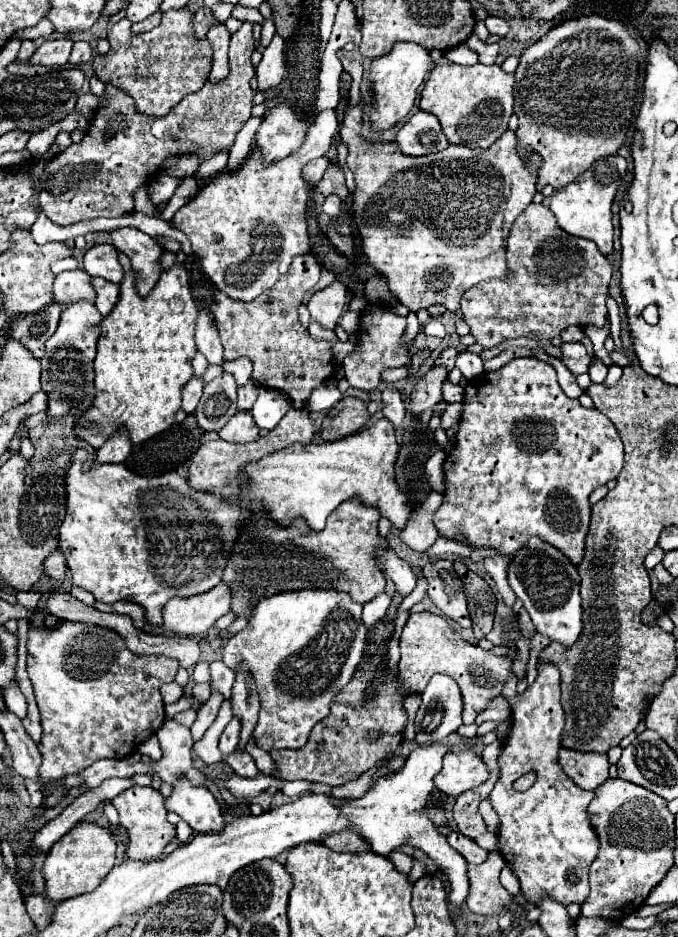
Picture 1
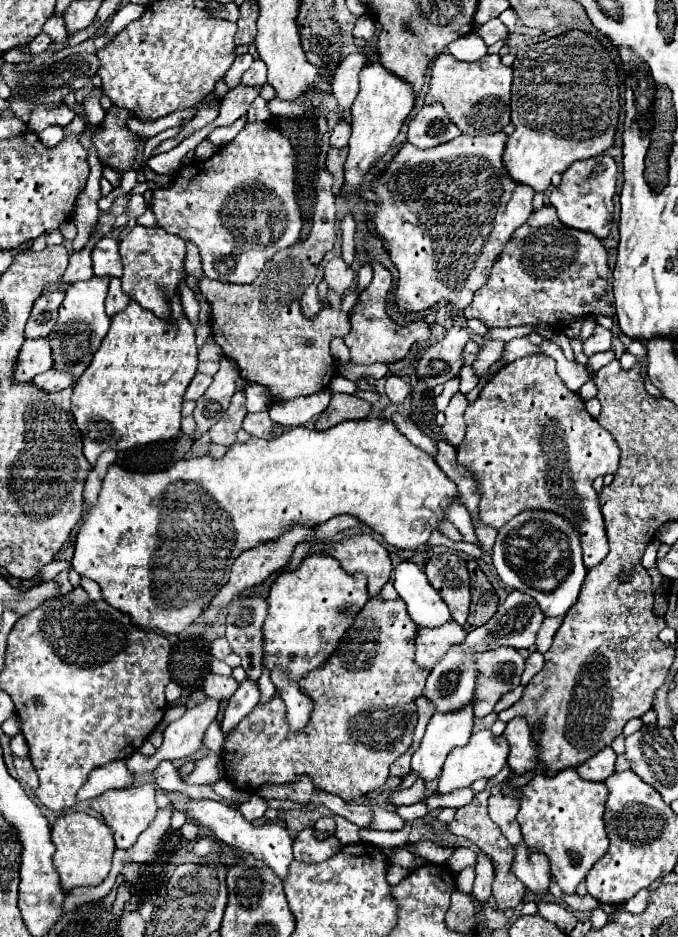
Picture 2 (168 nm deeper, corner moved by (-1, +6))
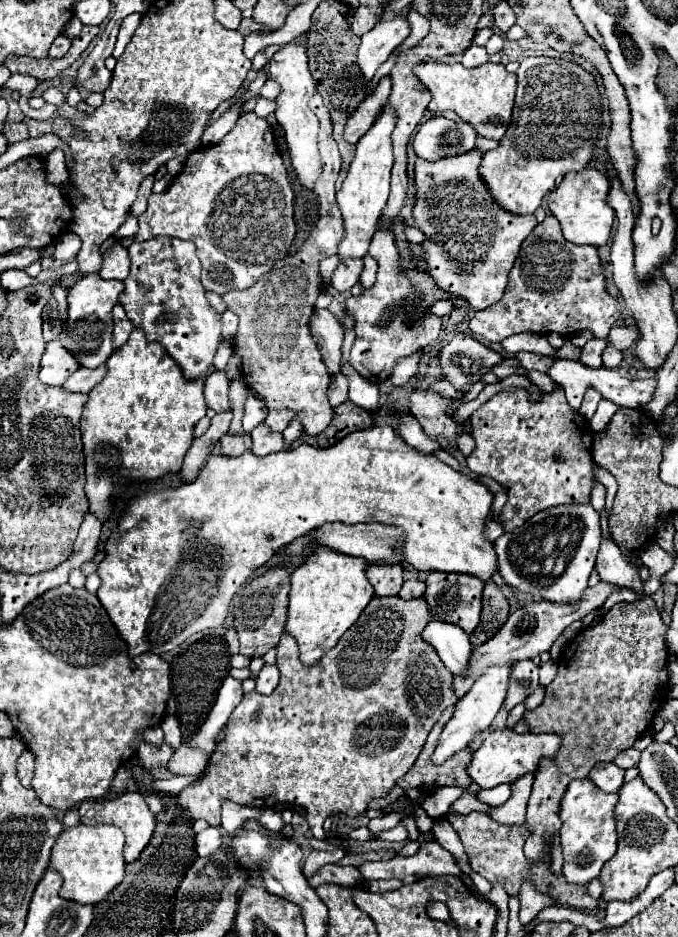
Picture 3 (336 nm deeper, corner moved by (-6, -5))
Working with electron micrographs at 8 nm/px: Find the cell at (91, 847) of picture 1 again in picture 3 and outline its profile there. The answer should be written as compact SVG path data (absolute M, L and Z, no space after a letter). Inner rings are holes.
M75 825L65 827L57 837L51 849L49 865L63 877L59 895L77 903L101 903L123 879L125 861L123 861L123 835L119 827L113 825Z

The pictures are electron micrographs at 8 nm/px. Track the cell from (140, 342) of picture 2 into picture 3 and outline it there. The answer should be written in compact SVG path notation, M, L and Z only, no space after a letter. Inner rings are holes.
M135 329L129 341L107 359L105 379L89 393L89 401L79 419L83 455L85 455L85 493L89 499L89 511L93 511L101 523L105 523L115 511L115 499L121 495L121 487L127 481L151 481L167 473L179 473L185 453L193 443L193 427L205 417L203 379L187 383L181 367L165 353L159 343L147 345L145 333Z

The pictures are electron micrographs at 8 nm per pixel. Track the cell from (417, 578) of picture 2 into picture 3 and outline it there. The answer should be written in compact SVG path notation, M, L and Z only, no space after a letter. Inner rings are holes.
M431 621L425 627L425 641L437 649L441 661L453 675L459 677L467 675L473 645L469 641L469 635L461 627L451 623Z

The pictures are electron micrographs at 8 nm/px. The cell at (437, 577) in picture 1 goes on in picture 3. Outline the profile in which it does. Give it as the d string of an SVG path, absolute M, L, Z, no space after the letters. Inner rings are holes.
M433 571L433 573L429 573L425 585L427 585L425 599L429 603L429 611L431 611L433 619L459 625L467 635L471 635L473 629L479 623L481 599L483 599L485 583L481 579L473 579L473 575L457 575L457 573Z

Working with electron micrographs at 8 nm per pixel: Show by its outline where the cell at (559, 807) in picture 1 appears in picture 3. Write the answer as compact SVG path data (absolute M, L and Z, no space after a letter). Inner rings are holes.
M589 779L573 781L561 801L561 847L563 847L563 875L569 883L589 883L599 877L603 865L615 855L617 831L613 809L617 805L617 793L605 793Z

